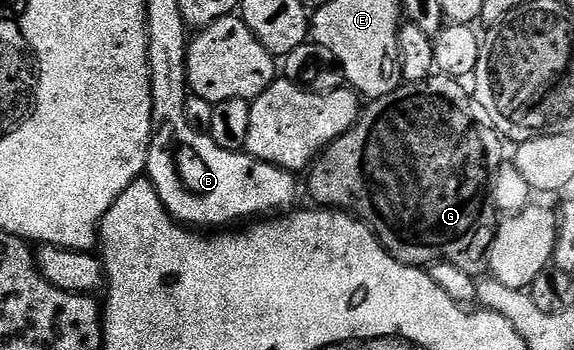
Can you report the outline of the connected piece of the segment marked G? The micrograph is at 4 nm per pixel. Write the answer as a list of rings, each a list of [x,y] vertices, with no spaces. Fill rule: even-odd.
[[[432,76],[425,82],[401,84],[393,92],[389,92],[389,96],[381,96],[368,101],[362,107],[359,119],[337,141],[326,146],[310,167],[306,175],[308,178],[307,186],[305,182],[305,190],[306,193],[307,190],[311,193],[311,198],[315,201],[312,203],[319,208],[335,207],[344,212],[350,212],[372,230],[379,243],[389,251],[393,258],[407,266],[430,268],[436,262],[448,262],[461,268],[461,272],[469,272],[473,276],[482,275],[489,266],[491,241],[495,239],[497,229],[497,211],[491,202],[491,176],[501,165],[501,157],[499,158],[501,135],[491,129],[490,125],[485,124],[483,115],[477,112],[468,87],[466,90],[463,86],[466,85],[462,81],[453,78]]]

